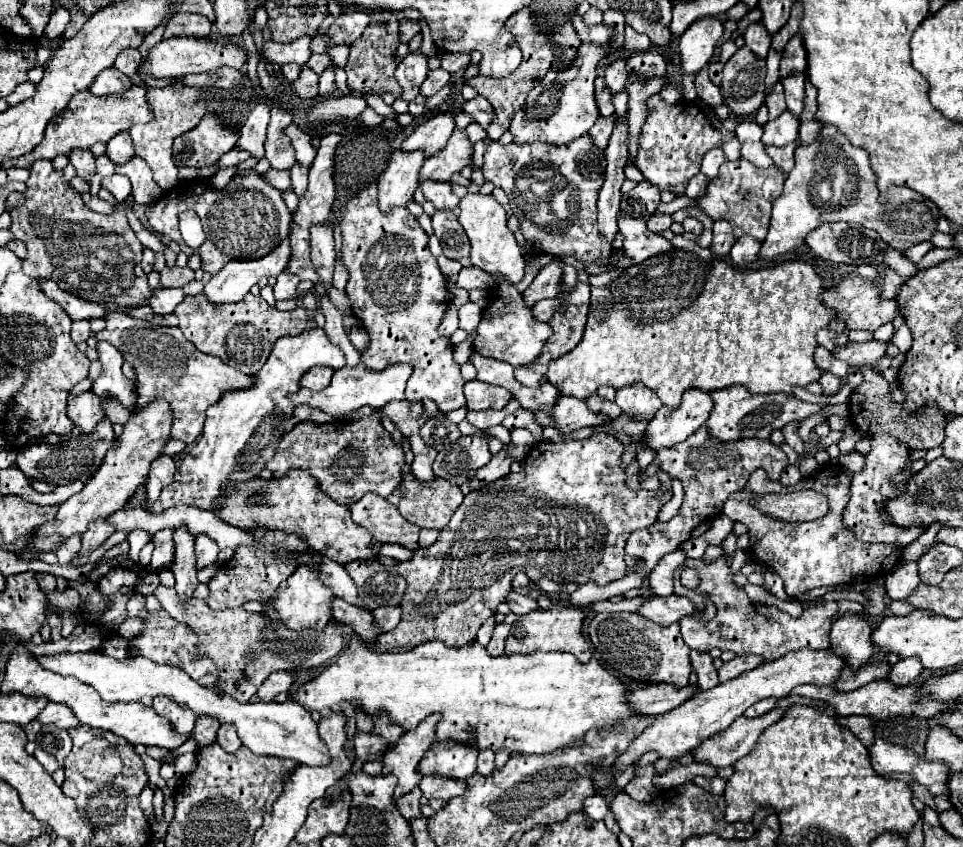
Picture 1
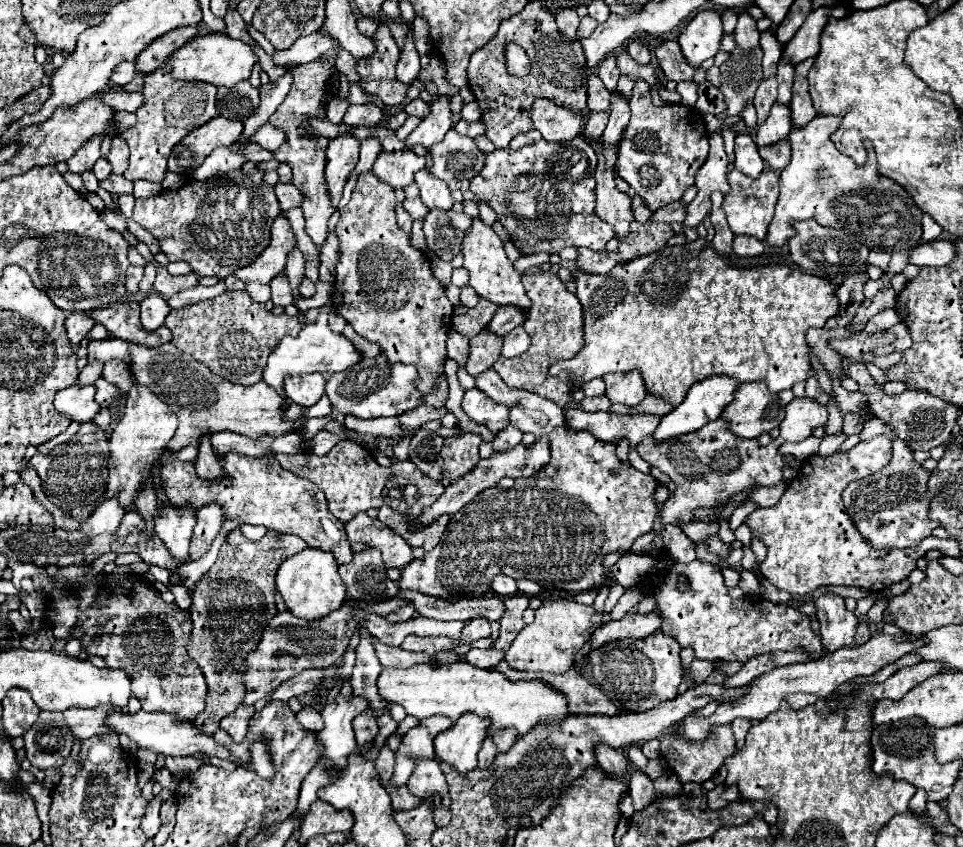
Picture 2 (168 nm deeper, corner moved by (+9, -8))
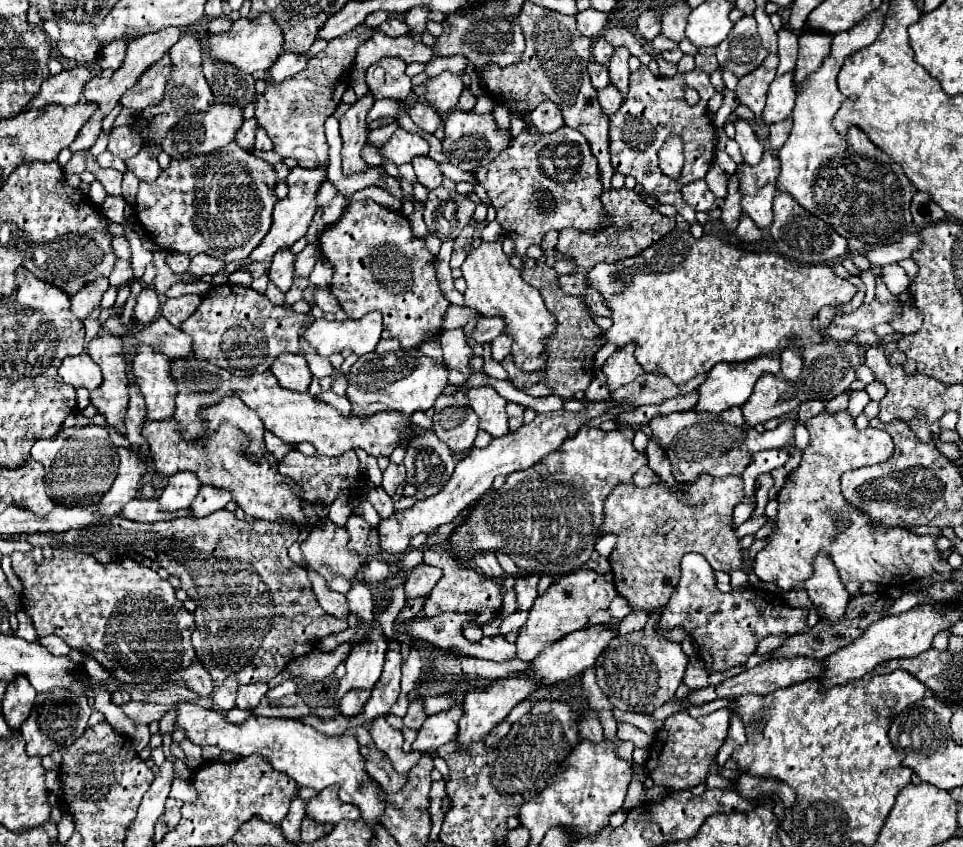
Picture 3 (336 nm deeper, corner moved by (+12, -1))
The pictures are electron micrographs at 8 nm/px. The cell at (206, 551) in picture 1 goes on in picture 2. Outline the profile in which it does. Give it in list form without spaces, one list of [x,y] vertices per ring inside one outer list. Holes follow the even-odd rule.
[[[217,504],[203,506],[197,512],[197,524],[195,524],[195,530],[191,536],[191,546],[189,546],[191,560],[199,560],[209,552],[213,538],[221,530],[221,524],[223,524],[223,512]]]

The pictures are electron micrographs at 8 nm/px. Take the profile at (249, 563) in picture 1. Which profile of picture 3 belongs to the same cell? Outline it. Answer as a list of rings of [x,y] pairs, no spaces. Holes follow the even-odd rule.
[[[224,509],[204,519],[184,517],[160,523],[136,523],[118,517],[112,521],[110,527],[98,525],[60,535],[36,533],[8,539],[28,541],[34,547],[56,547],[56,541],[62,541],[64,549],[86,549],[88,553],[102,547],[136,551],[154,559],[170,575],[176,575],[182,581],[182,589],[198,605],[194,611],[196,629],[192,645],[212,675],[216,711],[234,707],[240,685],[270,681],[292,659],[312,651],[322,637],[348,629],[346,619],[332,617],[318,605],[306,569],[288,557],[288,547],[300,537],[298,527],[290,523],[262,519],[248,523]]]

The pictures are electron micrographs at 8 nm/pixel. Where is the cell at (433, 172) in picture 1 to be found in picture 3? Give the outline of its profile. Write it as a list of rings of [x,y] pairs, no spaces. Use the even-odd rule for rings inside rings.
[[[456,109],[446,117],[446,137],[442,141],[444,153],[450,157],[452,165],[464,171],[474,171],[480,165],[488,165],[502,149],[506,149],[506,145],[510,145],[510,141],[514,141],[510,129],[500,129],[492,113],[478,115],[476,111]]]

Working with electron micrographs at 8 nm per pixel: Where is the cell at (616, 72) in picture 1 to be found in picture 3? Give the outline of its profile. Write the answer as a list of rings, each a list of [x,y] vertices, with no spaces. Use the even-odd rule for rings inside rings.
[[[598,37],[598,39],[594,41],[594,45],[592,45],[592,55],[594,55],[594,61],[596,61],[596,63],[608,65],[612,53],[614,53],[614,47],[610,47],[604,37]]]

